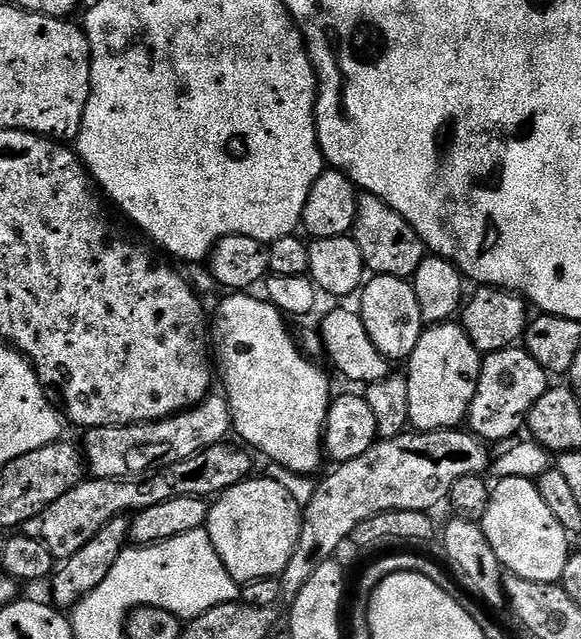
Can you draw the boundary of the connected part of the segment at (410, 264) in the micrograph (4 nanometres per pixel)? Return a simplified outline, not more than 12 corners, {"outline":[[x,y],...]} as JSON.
{"outline":[[372,193],[351,237],[365,270],[411,279],[426,255],[412,225]]}

